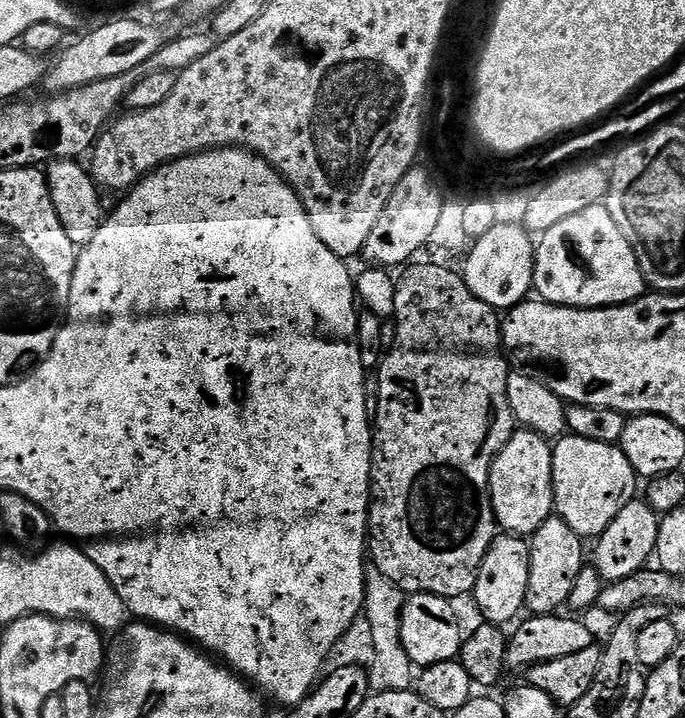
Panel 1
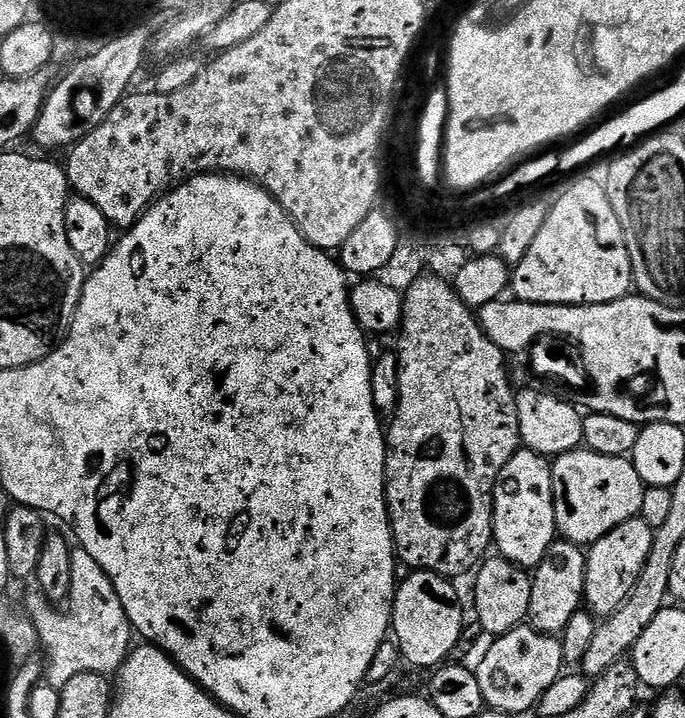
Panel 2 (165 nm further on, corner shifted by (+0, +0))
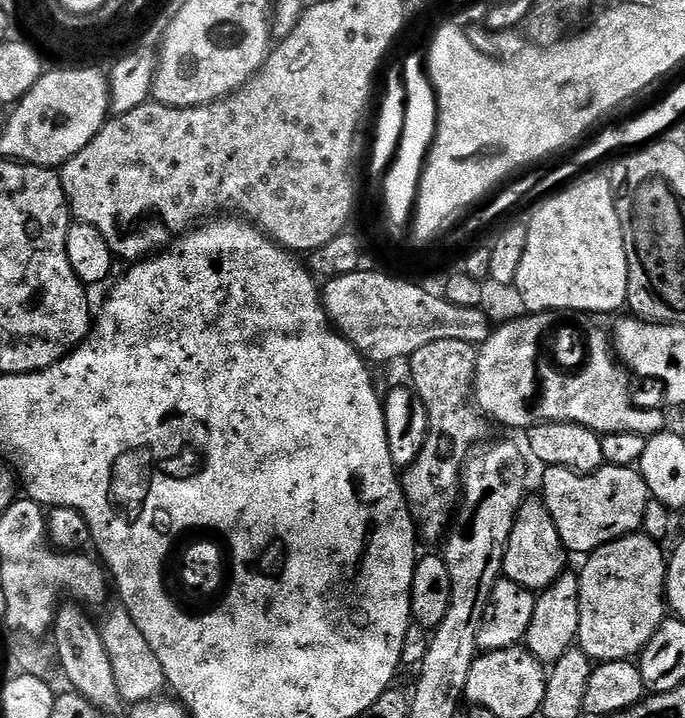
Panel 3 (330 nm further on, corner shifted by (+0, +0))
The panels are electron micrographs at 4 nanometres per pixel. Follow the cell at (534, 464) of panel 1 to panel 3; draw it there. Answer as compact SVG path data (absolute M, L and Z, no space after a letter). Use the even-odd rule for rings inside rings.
M525 499L524 503L520 505L512 533L508 539L504 555L503 575L507 579L518 582L518 586L539 594L549 588L566 571L564 556L566 557L566 549L543 499Z

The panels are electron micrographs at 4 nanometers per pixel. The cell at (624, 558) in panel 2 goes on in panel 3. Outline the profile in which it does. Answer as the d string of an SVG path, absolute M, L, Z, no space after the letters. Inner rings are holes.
M629 534L621 540L603 544L587 557L580 578L580 635L578 646L593 662L606 660L632 660L654 638L666 619L666 581L668 566L666 552L655 540L643 534Z

